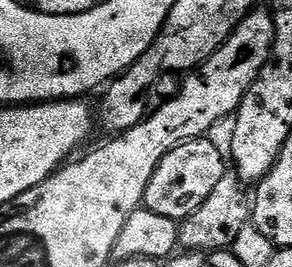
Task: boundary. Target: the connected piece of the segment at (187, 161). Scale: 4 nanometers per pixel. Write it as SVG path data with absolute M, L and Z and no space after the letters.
M208 138L188 140L182 146L170 150L170 154L166 154L166 158L162 158L162 162L158 162L158 166L146 186L143 207L150 209L162 218L170 218L177 222L186 219L190 214L194 214L194 210L198 210L198 206L202 206L202 202L206 202L206 198L210 198L214 186L218 186L218 182L222 182L222 178L226 175L226 168L224 168L224 160L226 164L225 153L223 156L220 153L219 146L211 144L210 141L211 139Z

